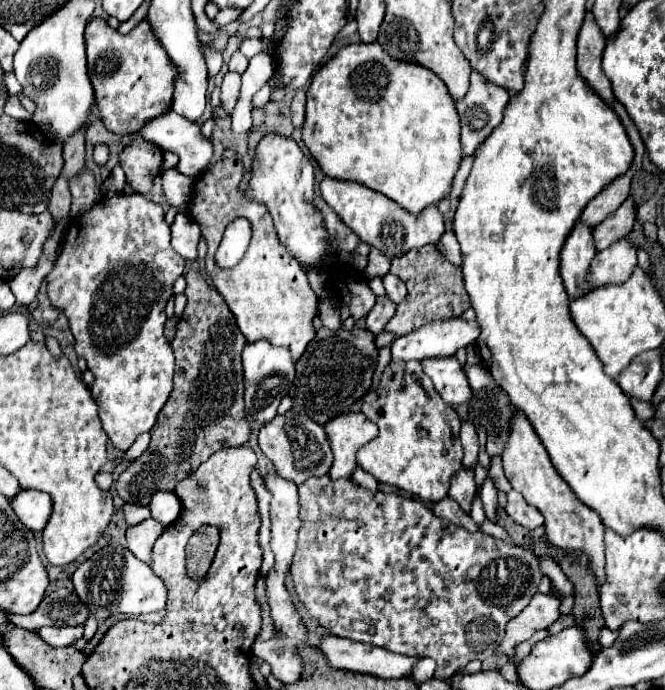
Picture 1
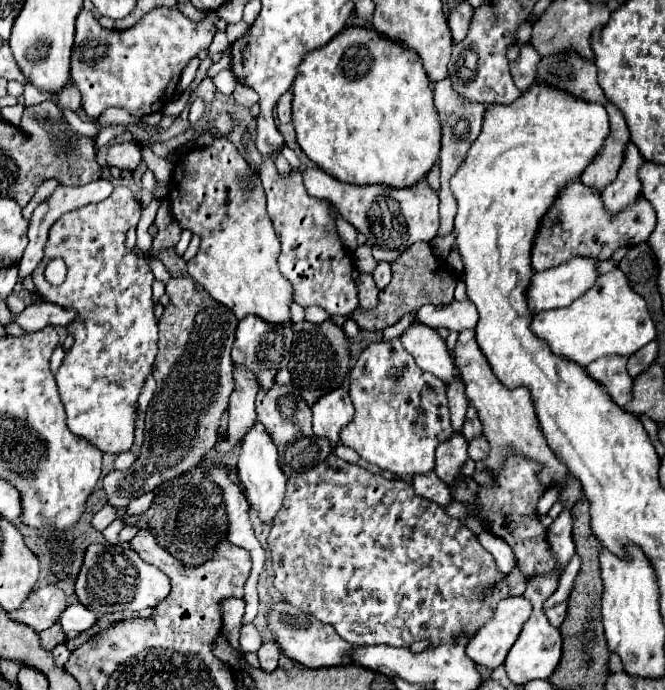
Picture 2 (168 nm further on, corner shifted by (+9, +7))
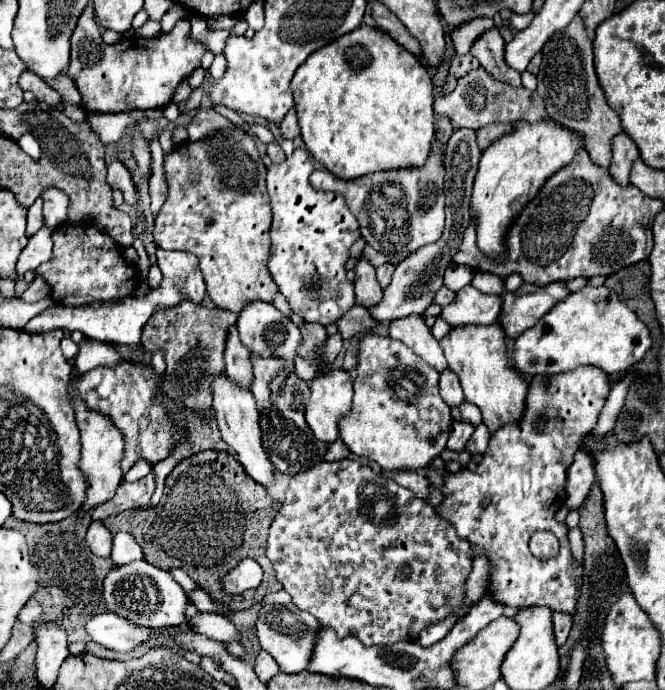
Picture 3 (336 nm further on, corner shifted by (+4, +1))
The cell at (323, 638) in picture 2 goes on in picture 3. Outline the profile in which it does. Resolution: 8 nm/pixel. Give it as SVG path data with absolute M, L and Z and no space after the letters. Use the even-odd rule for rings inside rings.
M275 604L265 606L261 610L263 614L257 620L255 634L259 638L259 644L263 650L267 650L279 664L281 672L297 674L307 670L307 662L311 662L311 650L315 648L315 638L319 636L321 624L315 616L299 610L295 604Z

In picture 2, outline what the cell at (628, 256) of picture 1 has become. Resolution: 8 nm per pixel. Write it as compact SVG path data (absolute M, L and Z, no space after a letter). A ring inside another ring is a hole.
M574 258L558 268L538 272L530 278L526 300L530 312L560 308L574 302L598 278L594 258Z

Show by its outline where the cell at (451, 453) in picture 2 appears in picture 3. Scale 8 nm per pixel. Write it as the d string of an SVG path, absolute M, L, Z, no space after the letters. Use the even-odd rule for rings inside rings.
M453 422L451 434L449 434L449 442L447 442L447 448L449 448L449 450L455 450L455 452L465 450L467 440L471 438L473 430L475 430L475 428L473 428L471 424L467 424L467 422Z

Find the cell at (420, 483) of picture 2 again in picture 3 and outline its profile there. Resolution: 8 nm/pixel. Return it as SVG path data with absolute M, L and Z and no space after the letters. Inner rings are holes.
M397 472L395 474L395 482L399 486L405 486L409 490L413 490L419 498L429 498L429 480L427 476L423 476L421 472Z

